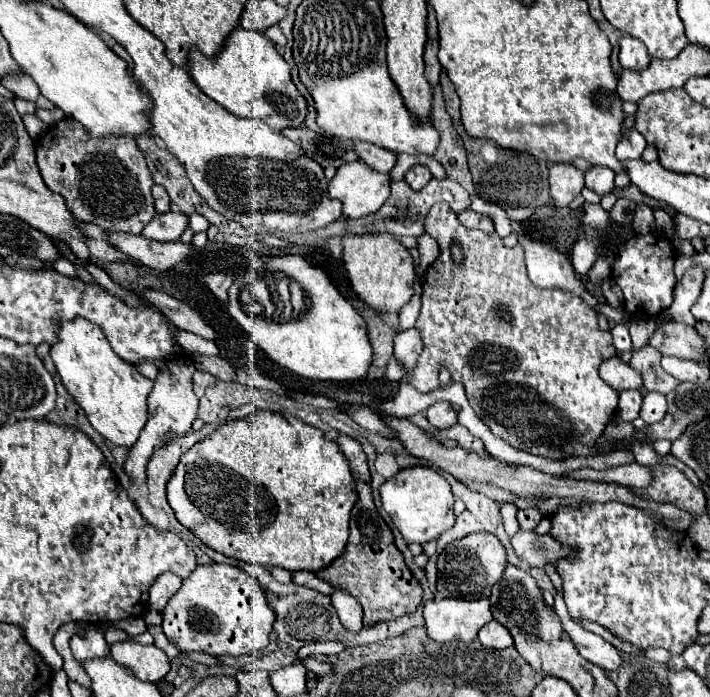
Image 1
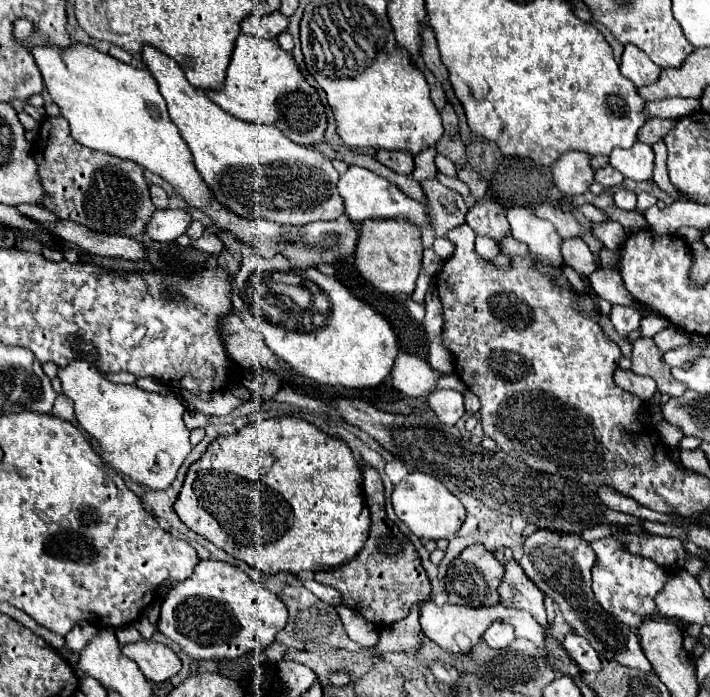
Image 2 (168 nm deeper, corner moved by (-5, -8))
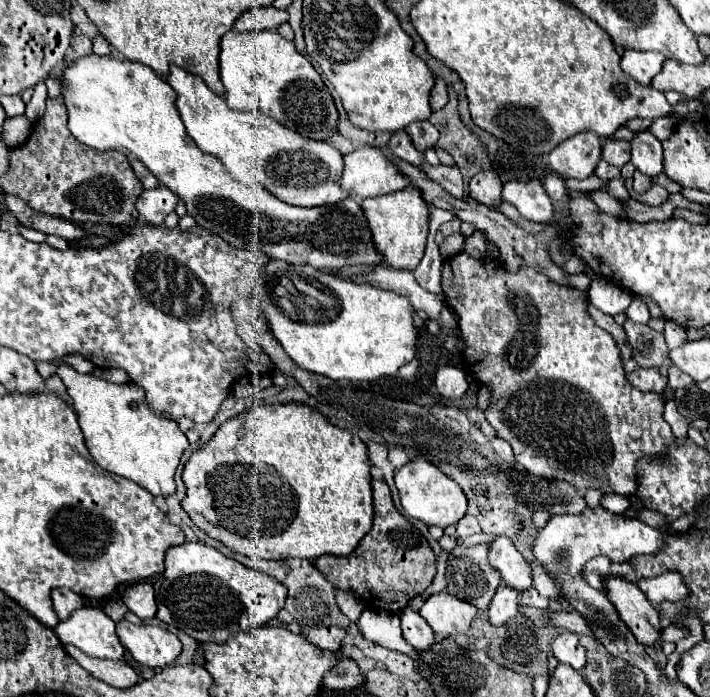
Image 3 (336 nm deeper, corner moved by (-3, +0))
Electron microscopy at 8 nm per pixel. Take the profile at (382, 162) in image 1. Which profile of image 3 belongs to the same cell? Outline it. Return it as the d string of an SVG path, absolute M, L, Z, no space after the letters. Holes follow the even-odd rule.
M394 132L390 142L388 142L388 148L404 162L408 164L414 164L414 166L420 166L422 164L422 154L414 148L410 136L406 132Z

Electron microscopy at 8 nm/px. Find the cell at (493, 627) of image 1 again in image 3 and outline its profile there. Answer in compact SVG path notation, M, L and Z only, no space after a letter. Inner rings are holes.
M500 586L488 606L488 620L492 626L504 626L510 618L514 618L518 612L518 594L508 588Z

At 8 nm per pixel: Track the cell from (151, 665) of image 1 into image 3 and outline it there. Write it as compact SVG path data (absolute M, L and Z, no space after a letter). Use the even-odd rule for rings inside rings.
M122 620L118 622L116 632L122 646L142 666L166 668L178 658L182 650L180 640L170 630L160 626L134 626L132 622Z

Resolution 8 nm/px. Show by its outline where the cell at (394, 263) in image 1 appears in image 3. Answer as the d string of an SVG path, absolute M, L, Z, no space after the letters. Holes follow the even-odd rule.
M410 186L396 194L360 200L360 206L368 220L376 252L382 258L382 266L396 270L414 270L424 254L428 234L428 208L420 196L420 190Z

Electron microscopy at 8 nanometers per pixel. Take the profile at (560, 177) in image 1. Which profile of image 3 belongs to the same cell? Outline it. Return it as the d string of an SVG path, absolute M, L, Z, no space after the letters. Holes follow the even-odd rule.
M582 132L558 144L554 152L550 152L548 156L548 166L564 180L568 178L584 180L594 172L600 154L602 154L600 138L594 132Z

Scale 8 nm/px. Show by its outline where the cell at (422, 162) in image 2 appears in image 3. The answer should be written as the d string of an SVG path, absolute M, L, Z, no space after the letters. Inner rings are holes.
M414 122L406 128L406 134L412 138L414 146L420 152L436 146L436 140L438 140L438 130L430 122Z

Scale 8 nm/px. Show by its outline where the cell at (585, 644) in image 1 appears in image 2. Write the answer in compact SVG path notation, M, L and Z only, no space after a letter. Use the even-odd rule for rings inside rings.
M568 632L562 646L568 652L570 660L574 660L582 672L600 672L600 668L602 668L600 658L588 640L584 640L582 636L578 636L574 632Z

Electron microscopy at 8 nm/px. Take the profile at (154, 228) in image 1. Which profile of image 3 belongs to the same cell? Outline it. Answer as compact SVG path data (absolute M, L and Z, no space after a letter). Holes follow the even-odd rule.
M158 186L154 190L144 190L136 202L136 210L144 222L160 226L164 218L174 212L178 204L178 196L170 192L166 186Z

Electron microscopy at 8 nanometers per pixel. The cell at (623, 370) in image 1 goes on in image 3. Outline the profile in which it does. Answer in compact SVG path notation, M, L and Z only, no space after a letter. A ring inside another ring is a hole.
M638 368L626 374L626 378L634 388L642 392L662 392L666 386L666 380L660 376L658 368Z

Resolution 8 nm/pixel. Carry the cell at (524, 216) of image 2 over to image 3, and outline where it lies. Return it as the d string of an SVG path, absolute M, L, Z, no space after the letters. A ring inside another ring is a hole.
M538 180L508 182L504 184L502 198L516 206L520 216L524 216L530 222L548 222L554 214L552 202Z

